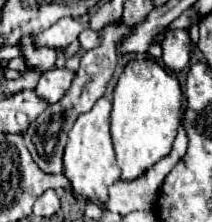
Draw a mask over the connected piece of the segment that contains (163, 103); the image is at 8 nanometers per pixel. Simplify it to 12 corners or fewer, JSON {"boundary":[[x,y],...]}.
{"boundary":[[153,58],[113,90],[111,136],[123,180],[171,152],[181,84]]}

